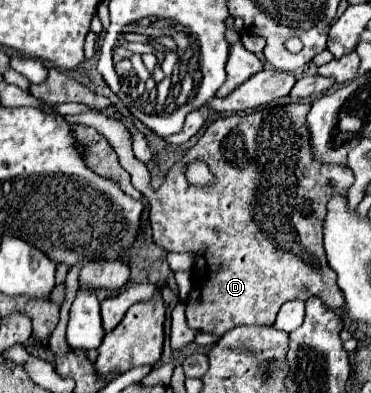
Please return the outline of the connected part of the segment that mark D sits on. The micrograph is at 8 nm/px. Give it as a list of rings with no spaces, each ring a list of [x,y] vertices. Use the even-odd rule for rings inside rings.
[[[301,101],[265,107],[251,115],[231,115],[217,119],[213,125],[209,125],[197,145],[185,153],[183,161],[169,169],[165,183],[158,189],[151,188],[150,172],[143,162],[135,158],[132,139],[121,121],[109,119],[95,111],[65,117],[69,123],[91,125],[107,137],[119,157],[120,165],[130,174],[132,185],[147,197],[151,205],[149,221],[153,229],[153,241],[167,251],[187,251],[195,255],[197,265],[193,267],[193,291],[187,301],[187,325],[191,329],[219,337],[237,325],[273,325],[273,319],[283,303],[293,299],[307,301],[311,295],[325,301],[325,305],[331,309],[343,307],[343,295],[323,251],[323,223],[329,199],[333,195],[347,195],[355,175],[351,169],[313,161],[309,151],[309,133],[305,127],[309,107],[309,103]],[[193,159],[207,161],[211,171],[217,175],[217,183],[213,187],[199,189],[187,183],[183,167]]]

